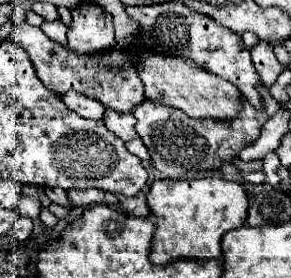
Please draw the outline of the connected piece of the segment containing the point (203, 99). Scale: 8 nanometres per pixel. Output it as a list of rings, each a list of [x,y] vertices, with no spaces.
[[[140,52],[140,78],[146,88],[146,98],[172,106],[188,114],[190,118],[212,118],[212,120],[234,120],[242,112],[242,96],[234,84],[198,68],[190,60],[156,56],[154,52]]]

